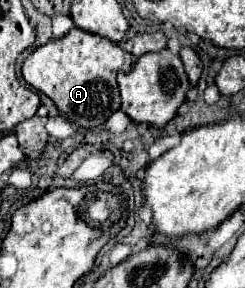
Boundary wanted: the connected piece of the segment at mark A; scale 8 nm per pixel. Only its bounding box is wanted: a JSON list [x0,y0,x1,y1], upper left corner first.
[22,27,132,129]

